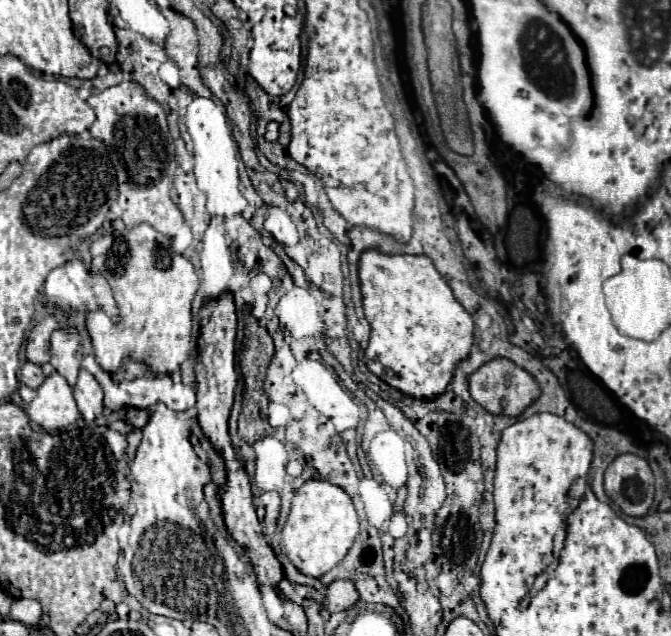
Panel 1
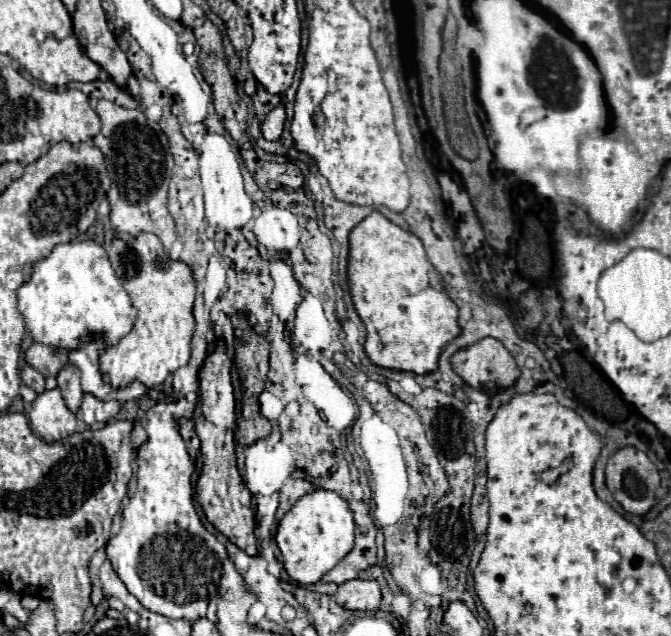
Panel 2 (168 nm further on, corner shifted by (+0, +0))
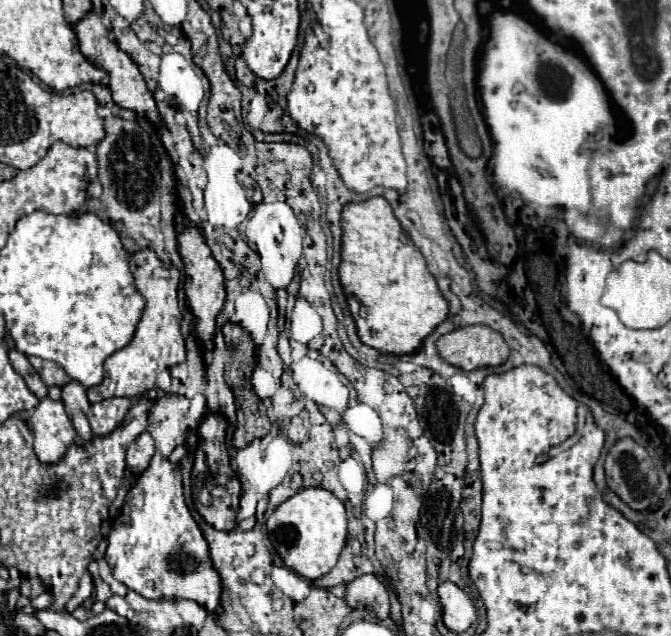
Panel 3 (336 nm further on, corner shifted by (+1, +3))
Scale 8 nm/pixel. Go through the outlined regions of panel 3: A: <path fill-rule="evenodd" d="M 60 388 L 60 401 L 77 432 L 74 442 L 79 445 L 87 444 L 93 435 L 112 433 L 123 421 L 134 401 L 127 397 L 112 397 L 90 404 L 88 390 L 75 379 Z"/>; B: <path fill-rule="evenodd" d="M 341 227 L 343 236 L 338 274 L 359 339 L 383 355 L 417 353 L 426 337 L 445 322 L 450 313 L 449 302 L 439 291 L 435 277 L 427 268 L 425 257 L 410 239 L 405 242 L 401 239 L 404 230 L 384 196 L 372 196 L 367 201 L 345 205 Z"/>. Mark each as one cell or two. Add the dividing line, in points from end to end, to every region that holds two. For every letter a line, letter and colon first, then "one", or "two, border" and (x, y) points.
A: two, border (90, 404), (85, 415), (93, 434)
B: one

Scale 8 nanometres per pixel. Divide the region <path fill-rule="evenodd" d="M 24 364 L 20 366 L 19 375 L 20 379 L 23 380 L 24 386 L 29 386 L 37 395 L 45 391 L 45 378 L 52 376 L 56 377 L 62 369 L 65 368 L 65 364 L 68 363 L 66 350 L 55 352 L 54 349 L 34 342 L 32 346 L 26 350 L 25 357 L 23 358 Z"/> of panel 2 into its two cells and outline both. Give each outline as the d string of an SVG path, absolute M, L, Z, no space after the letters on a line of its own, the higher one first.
M34 342L26 350L23 362L38 370L45 379L49 376L56 377L65 368L68 358L66 350L55 352L54 349L44 346L44 344Z
M28 363L22 364L19 369L20 379L23 380L24 386L29 386L37 395L45 391L44 376L38 370L32 368Z

